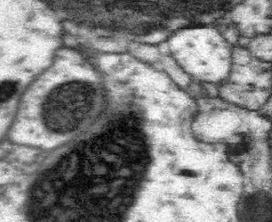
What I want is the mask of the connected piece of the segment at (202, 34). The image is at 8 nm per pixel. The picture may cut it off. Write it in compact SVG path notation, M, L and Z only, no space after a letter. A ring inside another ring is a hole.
M212 25L182 28L176 30L169 38L168 44L172 57L194 80L203 81L212 87L230 78L234 65L234 45L227 42L221 32Z

